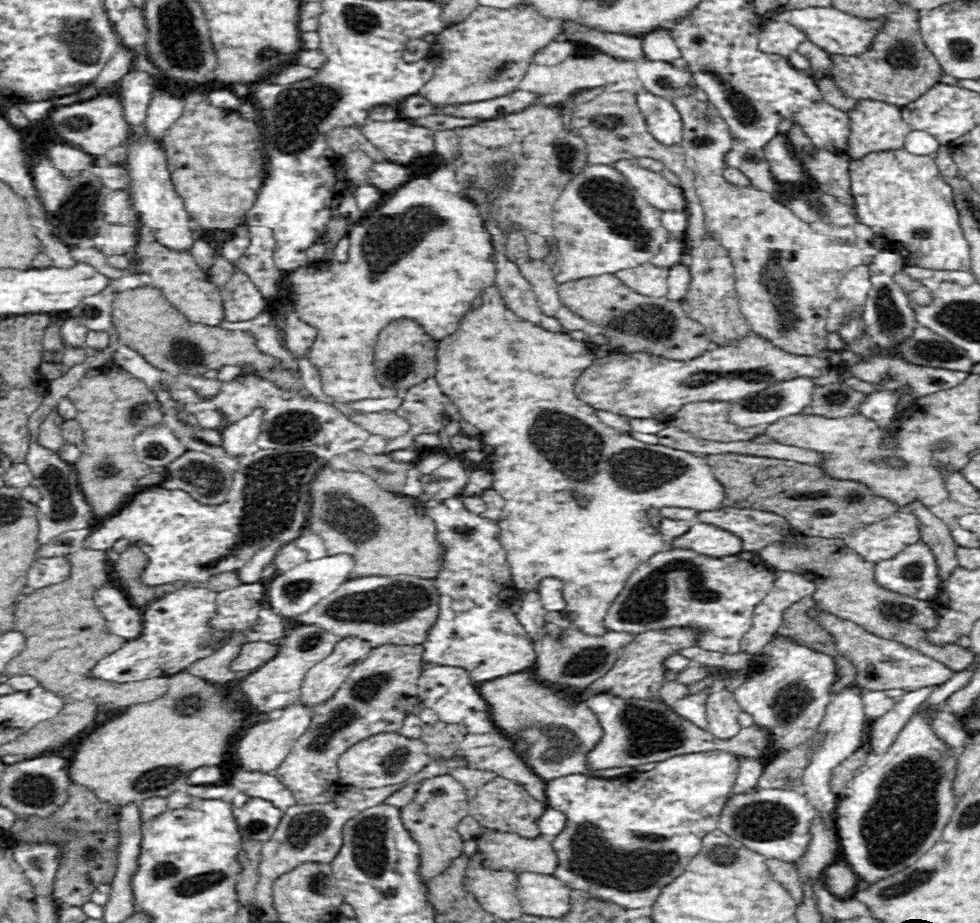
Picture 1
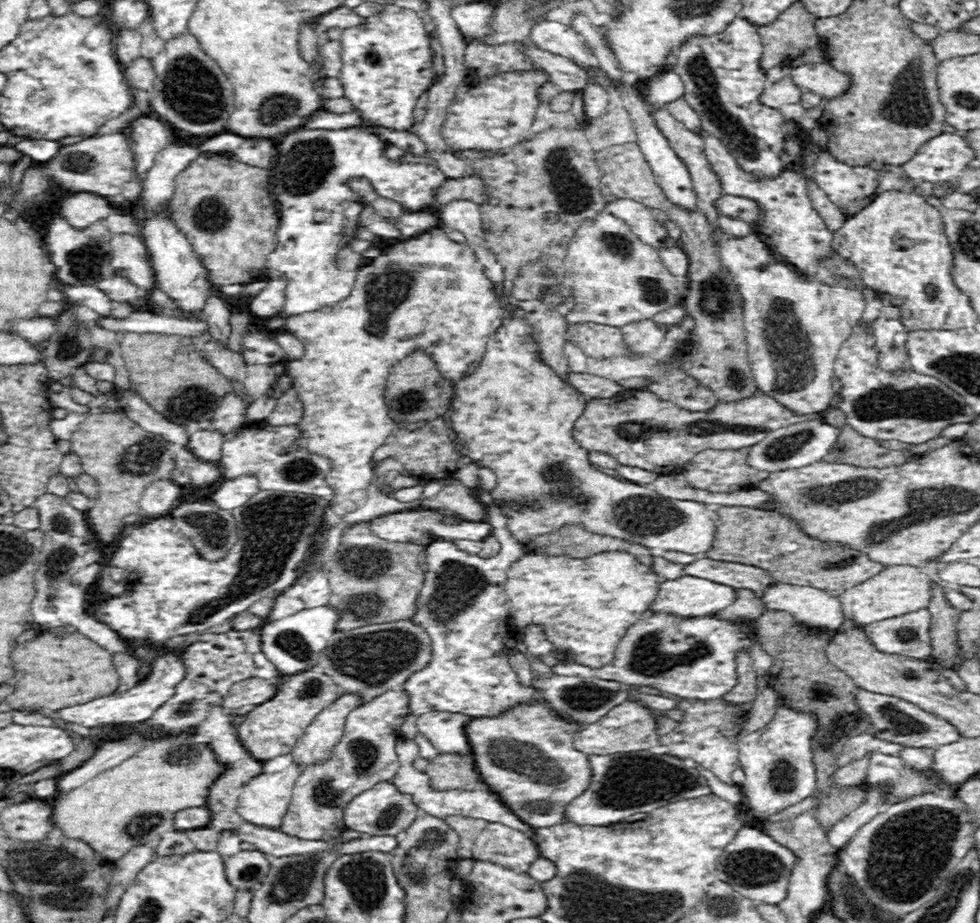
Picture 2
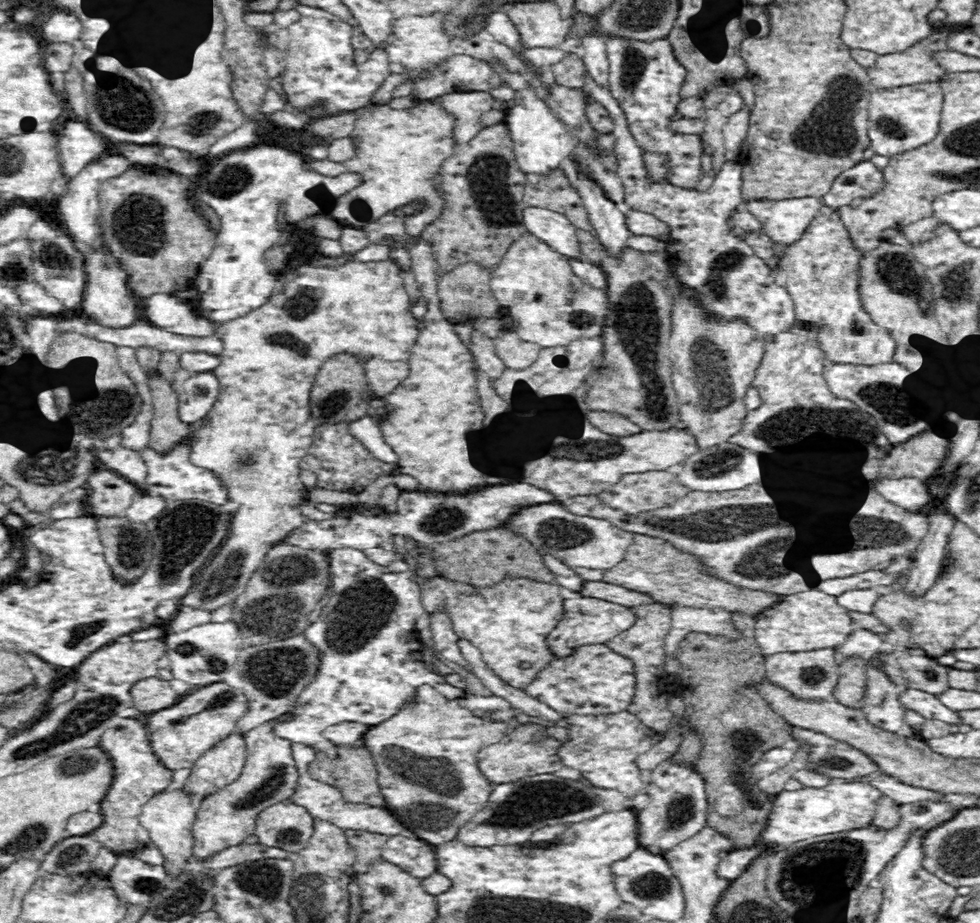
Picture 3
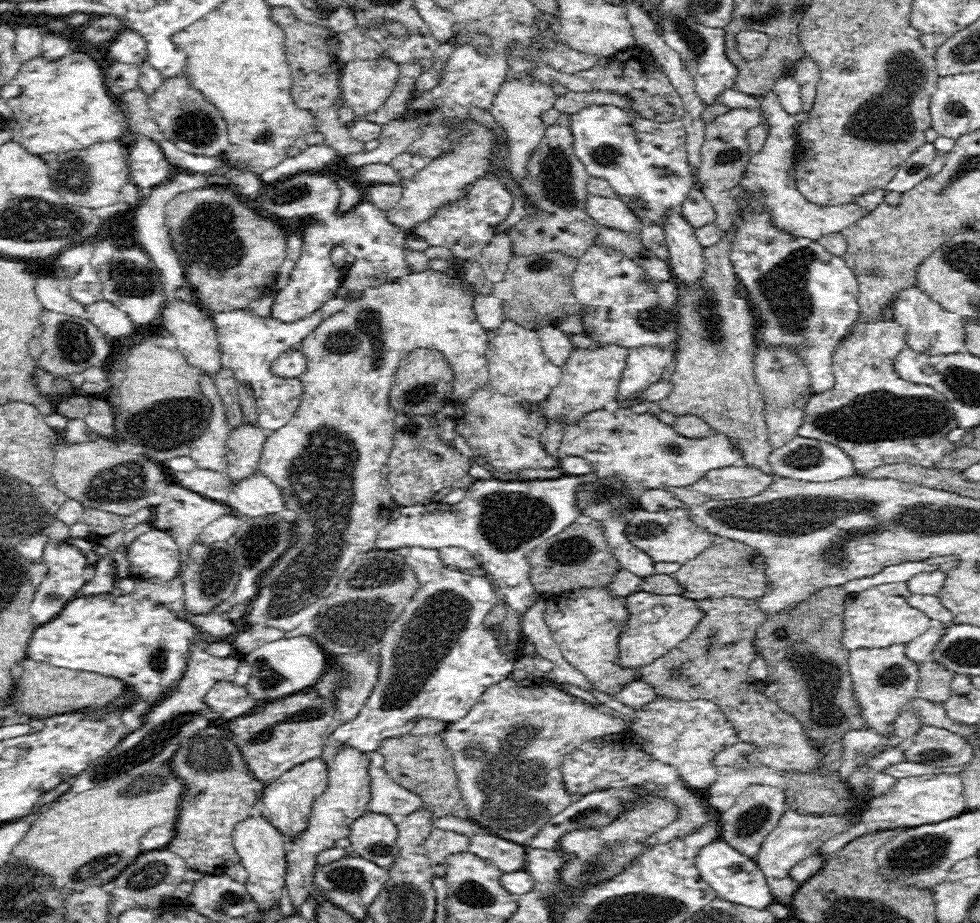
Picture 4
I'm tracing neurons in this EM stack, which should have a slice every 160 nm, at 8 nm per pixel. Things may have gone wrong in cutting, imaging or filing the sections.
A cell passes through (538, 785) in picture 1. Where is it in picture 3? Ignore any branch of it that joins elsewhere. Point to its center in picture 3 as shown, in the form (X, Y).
(326, 803)

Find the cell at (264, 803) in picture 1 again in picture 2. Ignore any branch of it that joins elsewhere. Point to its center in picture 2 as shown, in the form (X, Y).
(248, 869)

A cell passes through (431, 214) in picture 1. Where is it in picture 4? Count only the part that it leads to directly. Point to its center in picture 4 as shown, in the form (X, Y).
(328, 462)

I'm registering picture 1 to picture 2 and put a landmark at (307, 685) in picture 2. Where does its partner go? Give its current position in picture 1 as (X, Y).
(306, 645)

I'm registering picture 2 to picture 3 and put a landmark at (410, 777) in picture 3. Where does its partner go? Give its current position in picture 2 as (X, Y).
(505, 765)

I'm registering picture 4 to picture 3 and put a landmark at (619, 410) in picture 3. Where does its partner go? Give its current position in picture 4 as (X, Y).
(694, 402)

